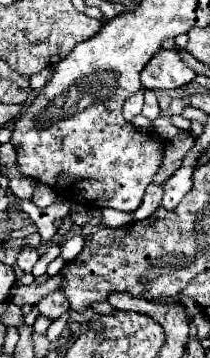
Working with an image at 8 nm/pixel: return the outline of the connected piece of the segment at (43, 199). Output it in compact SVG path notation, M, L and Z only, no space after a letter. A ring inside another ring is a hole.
M37 184L35 192L33 192L33 200L39 208L47 208L49 204L53 204L53 200L57 198L57 192L45 184Z

